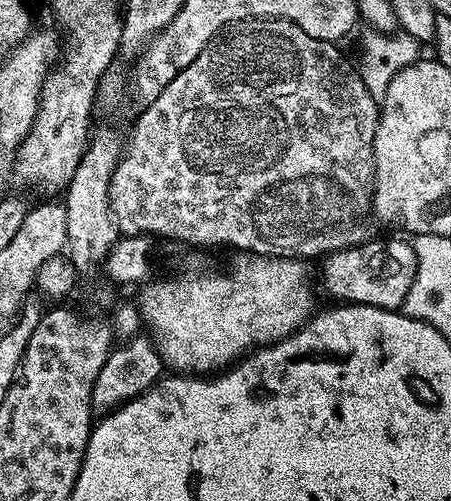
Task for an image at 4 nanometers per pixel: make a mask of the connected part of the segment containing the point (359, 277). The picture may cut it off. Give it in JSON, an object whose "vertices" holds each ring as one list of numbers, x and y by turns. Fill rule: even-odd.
{"vertices":[[400,236,392,237,396,238,368,242,365,246,356,244,349,250,335,251,328,258,328,286,338,297,336,299,352,304,381,306,383,310,397,309,398,299,404,299,406,292,410,292,410,284,414,284,416,253,411,241]]}

